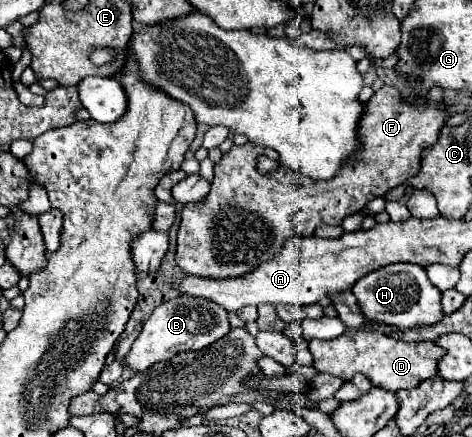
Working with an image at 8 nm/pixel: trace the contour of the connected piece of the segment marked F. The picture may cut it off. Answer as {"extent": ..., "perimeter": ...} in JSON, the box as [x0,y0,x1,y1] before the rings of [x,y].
{"extent":[176,85,446,279],"perimeter":[[[384,85],[378,89],[364,107],[364,115],[358,123],[358,141],[360,147],[354,157],[350,157],[338,171],[336,177],[328,181],[314,179],[298,179],[296,171],[280,165],[276,173],[260,175],[256,171],[256,157],[266,155],[270,159],[278,159],[278,153],[268,147],[256,147],[254,143],[246,143],[242,147],[234,145],[230,153],[222,155],[222,161],[214,167],[214,181],[208,197],[202,203],[188,203],[182,209],[182,221],[178,231],[176,245],[176,263],[184,273],[190,275],[210,275],[212,279],[226,279],[234,275],[244,275],[250,267],[270,259],[282,243],[294,235],[314,235],[318,225],[340,225],[346,215],[362,211],[374,197],[384,197],[390,189],[404,185],[410,177],[420,171],[420,153],[430,147],[438,139],[438,131],[446,121],[444,109],[434,109],[428,105],[410,105],[398,99],[398,91],[394,87]]]}

